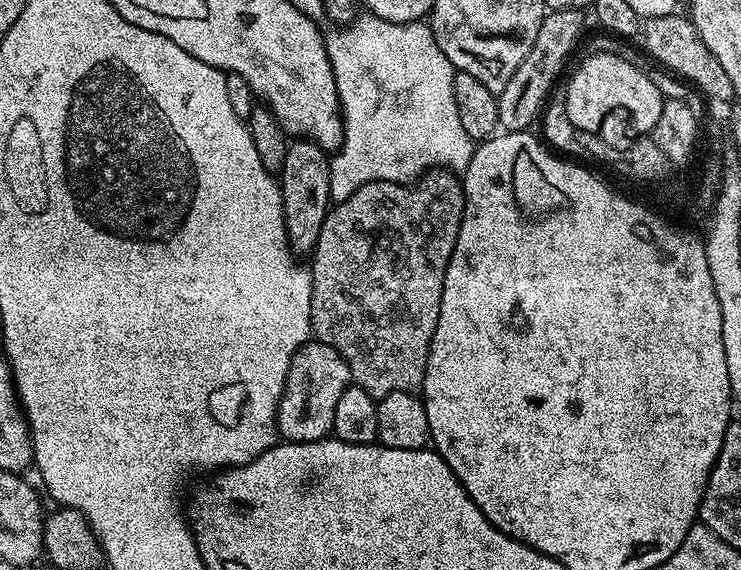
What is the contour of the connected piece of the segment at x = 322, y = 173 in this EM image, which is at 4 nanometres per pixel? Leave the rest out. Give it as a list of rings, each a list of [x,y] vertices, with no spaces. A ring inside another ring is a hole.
[[[296,138],[289,143],[286,158],[278,173],[278,183],[280,197],[284,203],[284,225],[293,253],[308,254],[316,247],[322,222],[327,218],[329,207],[333,203],[330,194],[331,169],[329,153],[312,140]]]

